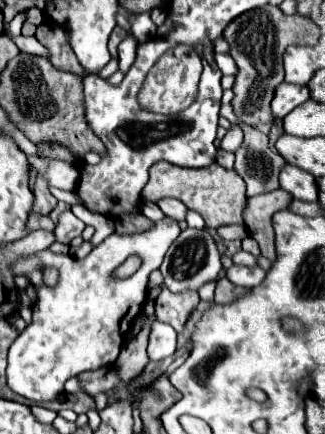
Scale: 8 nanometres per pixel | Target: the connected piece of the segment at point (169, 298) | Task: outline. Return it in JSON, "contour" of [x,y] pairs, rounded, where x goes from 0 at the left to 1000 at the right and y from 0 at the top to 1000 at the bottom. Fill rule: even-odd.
{"contour":[[[495,666],[495,680],[477,694],[477,730],[495,744],[526,749],[545,767],[563,763],[575,735],[600,717],[612,698],[606,675],[526,675],[520,666]]]}

